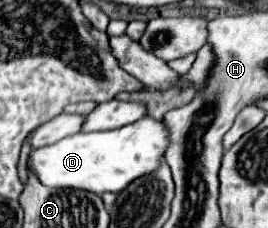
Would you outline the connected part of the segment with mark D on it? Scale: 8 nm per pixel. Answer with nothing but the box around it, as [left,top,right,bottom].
[30,116,168,194]

